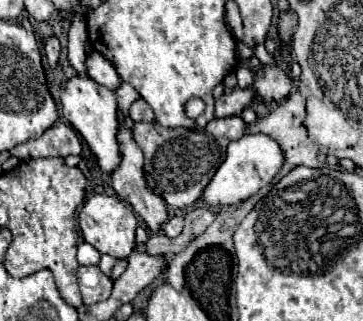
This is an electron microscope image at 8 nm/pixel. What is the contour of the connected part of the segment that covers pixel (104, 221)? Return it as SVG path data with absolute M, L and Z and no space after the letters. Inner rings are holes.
M105 193L91 195L79 211L79 227L81 227L83 239L87 243L91 243L99 253L109 253L109 255L115 255L119 259L125 259L135 247L137 217L117 197L111 197L111 195L105 195Z

